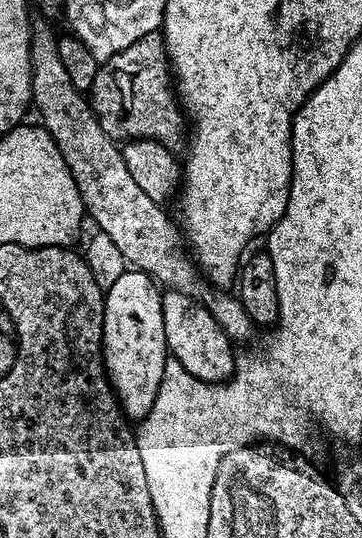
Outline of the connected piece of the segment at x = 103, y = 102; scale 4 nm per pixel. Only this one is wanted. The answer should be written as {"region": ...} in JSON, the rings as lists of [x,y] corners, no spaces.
{"region":[[[162,33],[141,36],[141,40],[129,44],[125,52],[117,52],[117,56],[109,56],[107,62],[99,63],[89,101],[101,128],[110,138],[148,138],[179,148],[188,137],[189,122],[175,93],[171,62],[167,58]]]}

